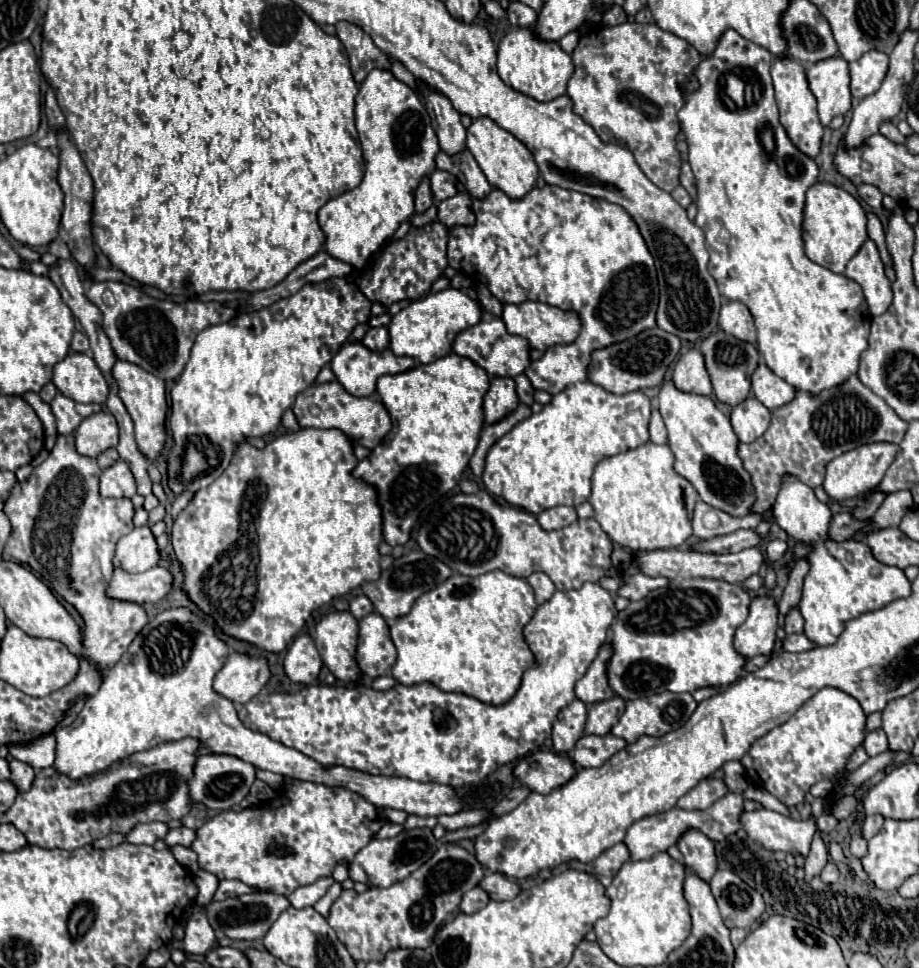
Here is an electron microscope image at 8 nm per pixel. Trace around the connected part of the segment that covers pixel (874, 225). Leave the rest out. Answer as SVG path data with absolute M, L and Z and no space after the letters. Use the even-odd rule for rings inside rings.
M868 214L868 236L876 242L878 252L882 256L884 262L890 262L890 254L886 250L886 242L884 242L884 232L882 232L882 224L874 214Z

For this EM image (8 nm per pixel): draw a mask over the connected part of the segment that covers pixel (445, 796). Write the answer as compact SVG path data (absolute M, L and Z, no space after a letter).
M186 608L158 614L142 628L118 664L106 670L98 694L86 700L74 722L54 732L56 760L52 766L56 772L80 780L104 772L110 764L124 760L134 752L144 752L164 742L196 738L200 742L196 756L230 754L256 768L288 778L344 786L382 808L404 810L416 816L444 816L466 810L466 802L450 786L394 776L372 776L344 766L324 770L302 752L288 748L266 734L248 730L238 720L234 704L212 688L212 680L226 658L228 646L216 638L210 616L192 614Z

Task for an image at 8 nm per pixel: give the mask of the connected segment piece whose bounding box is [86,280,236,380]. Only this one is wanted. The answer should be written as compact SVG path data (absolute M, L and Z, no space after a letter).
M94 282L86 290L86 298L94 302L104 316L104 332L112 342L118 358L138 364L150 374L162 380L176 380L190 358L192 344L208 326L230 322L236 310L222 306L220 302L168 302L156 300L140 292L134 286L122 282Z

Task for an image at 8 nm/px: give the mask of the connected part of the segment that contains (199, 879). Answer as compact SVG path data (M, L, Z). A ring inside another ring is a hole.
M198 870L196 876L194 876L194 882L198 886L198 896L196 896L196 902L198 906L194 906L194 910L202 910L204 906L208 906L212 902L212 896L218 888L218 878L206 870Z

